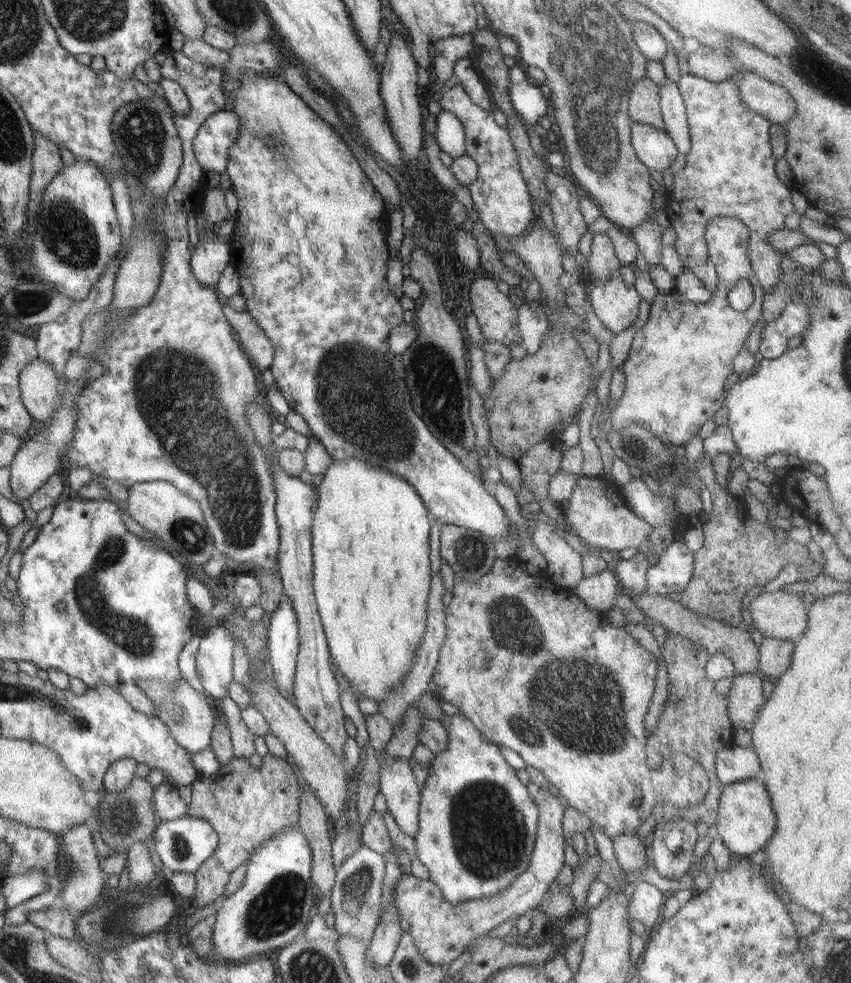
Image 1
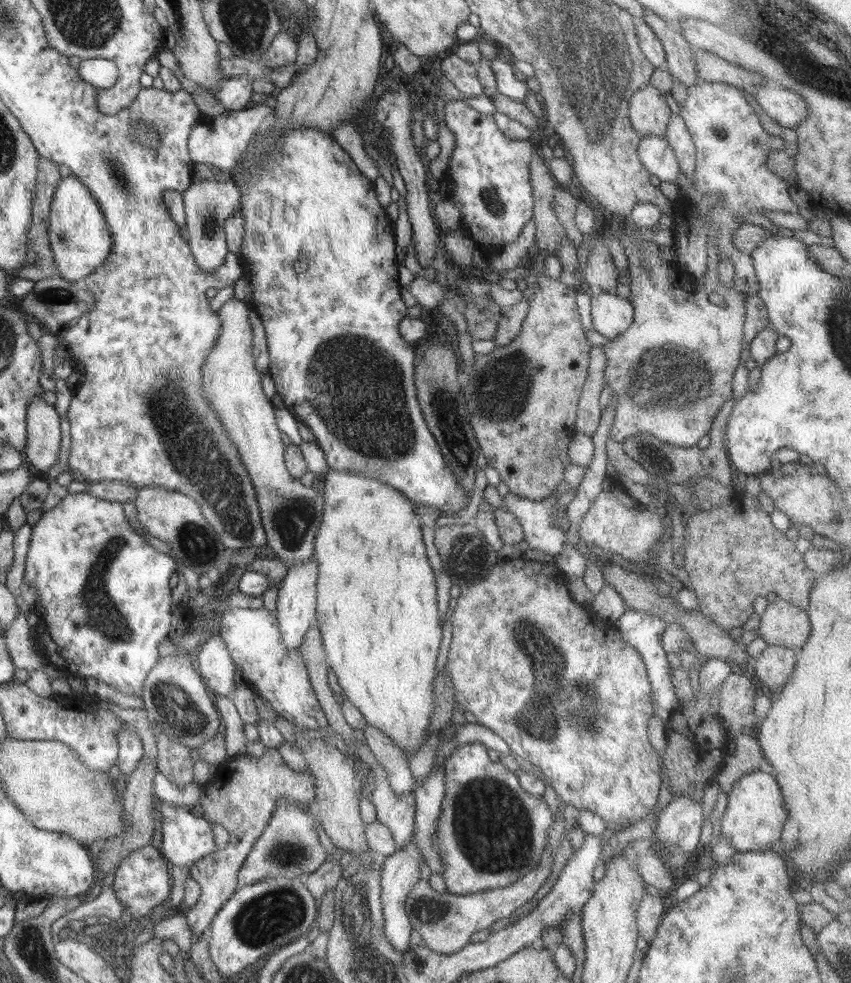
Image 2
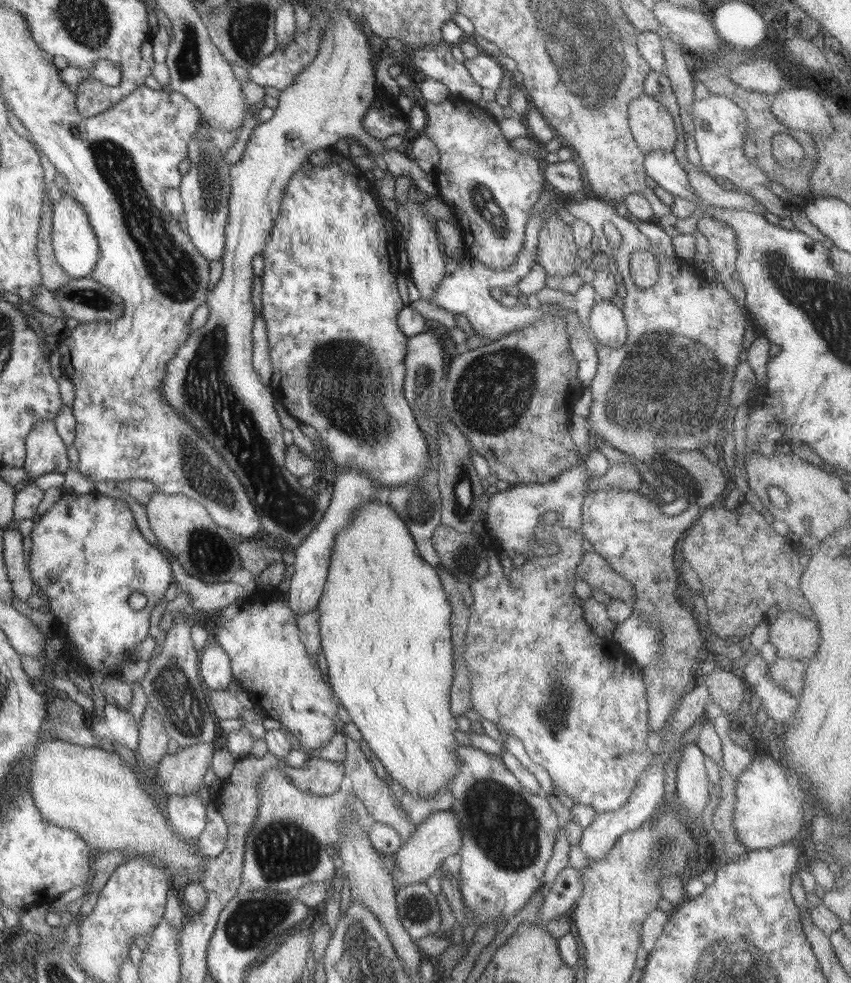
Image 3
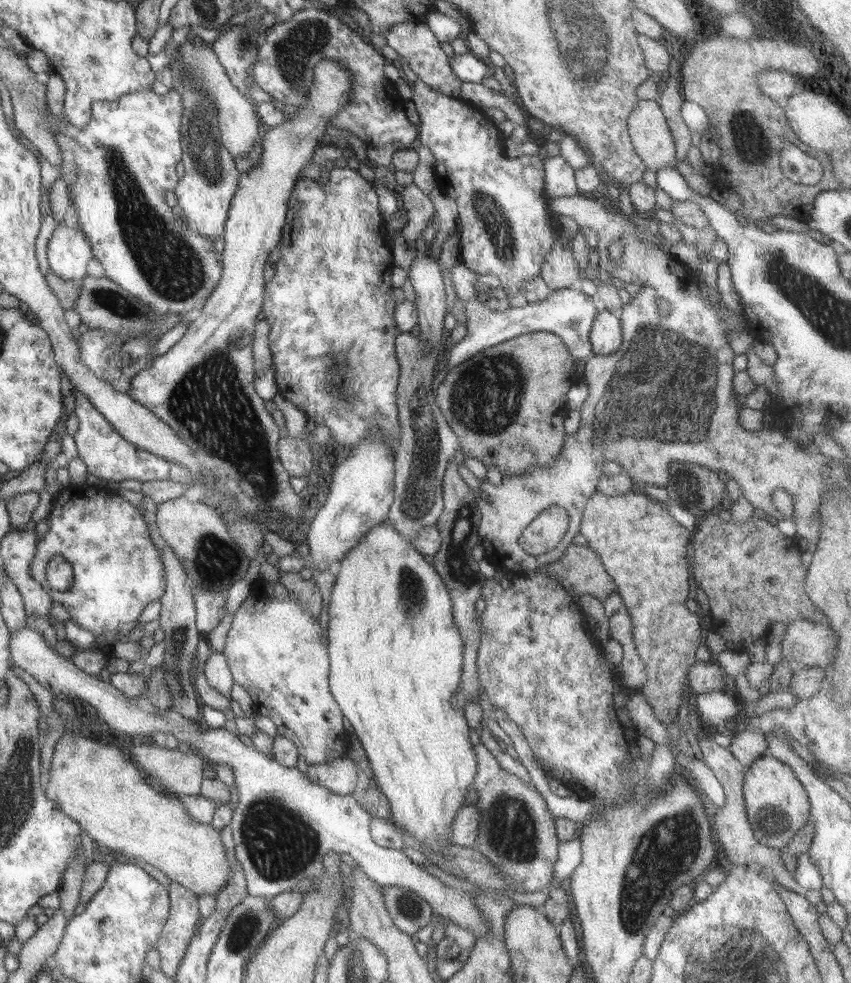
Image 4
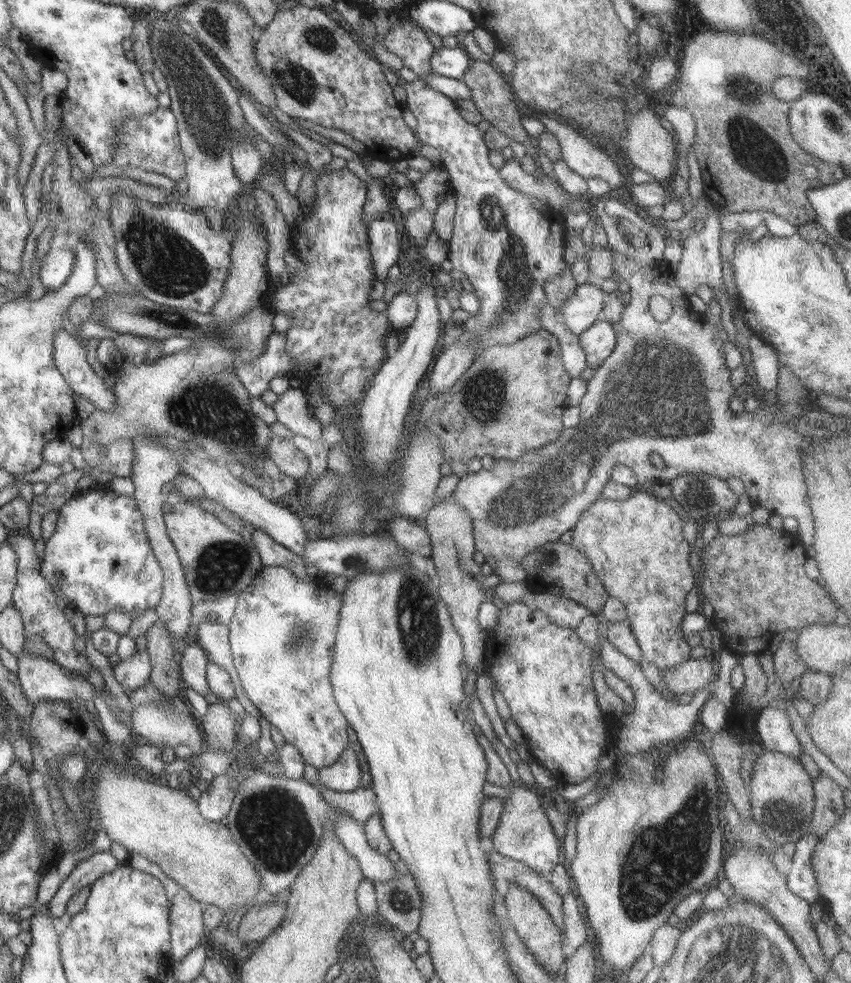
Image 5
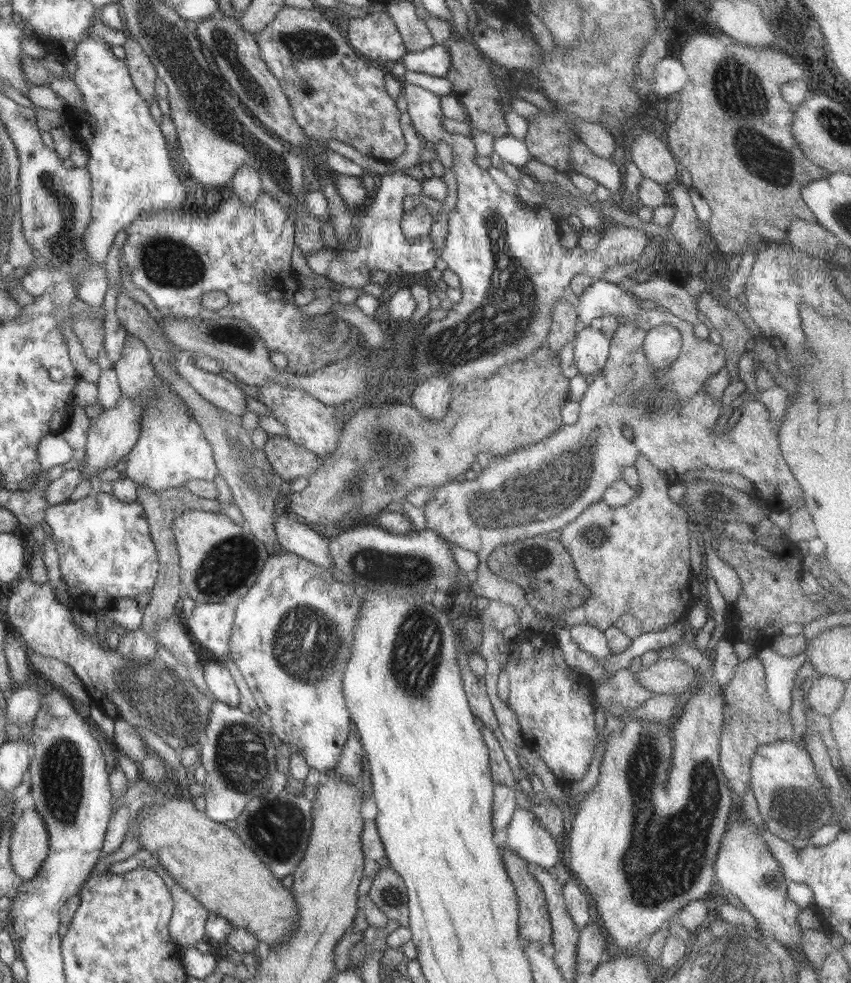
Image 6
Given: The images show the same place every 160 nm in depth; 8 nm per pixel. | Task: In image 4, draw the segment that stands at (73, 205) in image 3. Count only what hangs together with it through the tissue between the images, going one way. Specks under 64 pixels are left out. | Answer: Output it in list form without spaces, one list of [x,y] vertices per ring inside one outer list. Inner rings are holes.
[[[60,224],[52,238],[44,244],[43,254],[47,257],[51,272],[64,280],[85,278],[86,266],[94,257],[91,242],[76,224]]]

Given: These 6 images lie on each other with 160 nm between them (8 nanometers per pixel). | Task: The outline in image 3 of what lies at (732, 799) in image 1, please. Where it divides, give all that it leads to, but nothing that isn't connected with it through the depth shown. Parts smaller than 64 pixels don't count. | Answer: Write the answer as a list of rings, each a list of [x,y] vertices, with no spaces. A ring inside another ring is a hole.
[[[757,754],[748,768],[737,776],[737,803],[733,825],[737,837],[749,850],[773,849],[792,841],[802,830],[802,802],[788,782],[786,768],[769,754]]]

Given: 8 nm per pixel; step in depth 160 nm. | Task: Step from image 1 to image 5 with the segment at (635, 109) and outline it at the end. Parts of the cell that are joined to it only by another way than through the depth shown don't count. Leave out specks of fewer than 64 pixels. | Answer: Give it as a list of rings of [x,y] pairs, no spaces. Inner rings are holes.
[[[640,110],[636,116],[628,117],[624,146],[624,157],[630,158],[636,168],[647,172],[656,181],[670,179],[675,173],[678,157],[675,136],[661,125],[660,118],[652,110]]]

